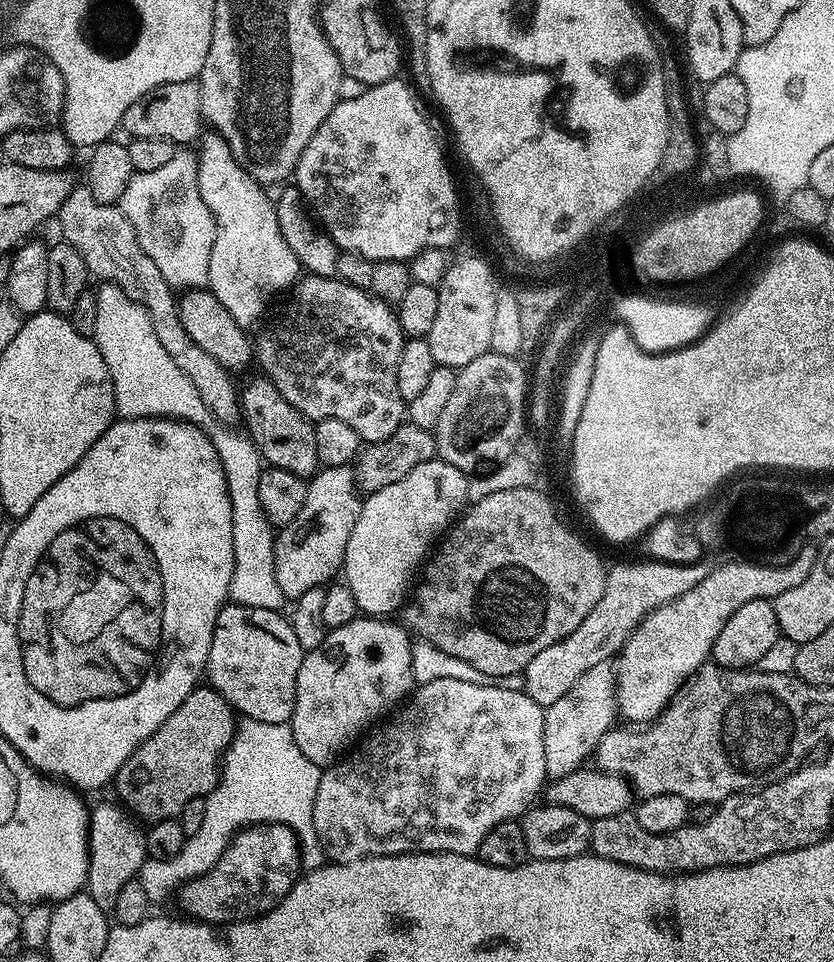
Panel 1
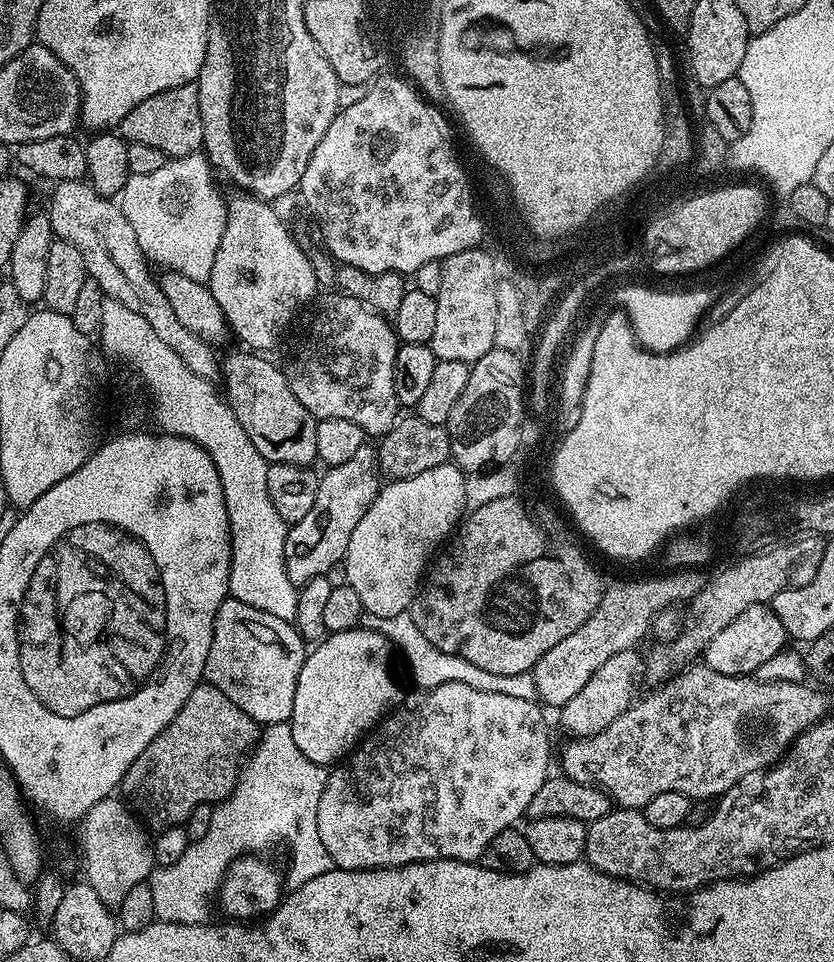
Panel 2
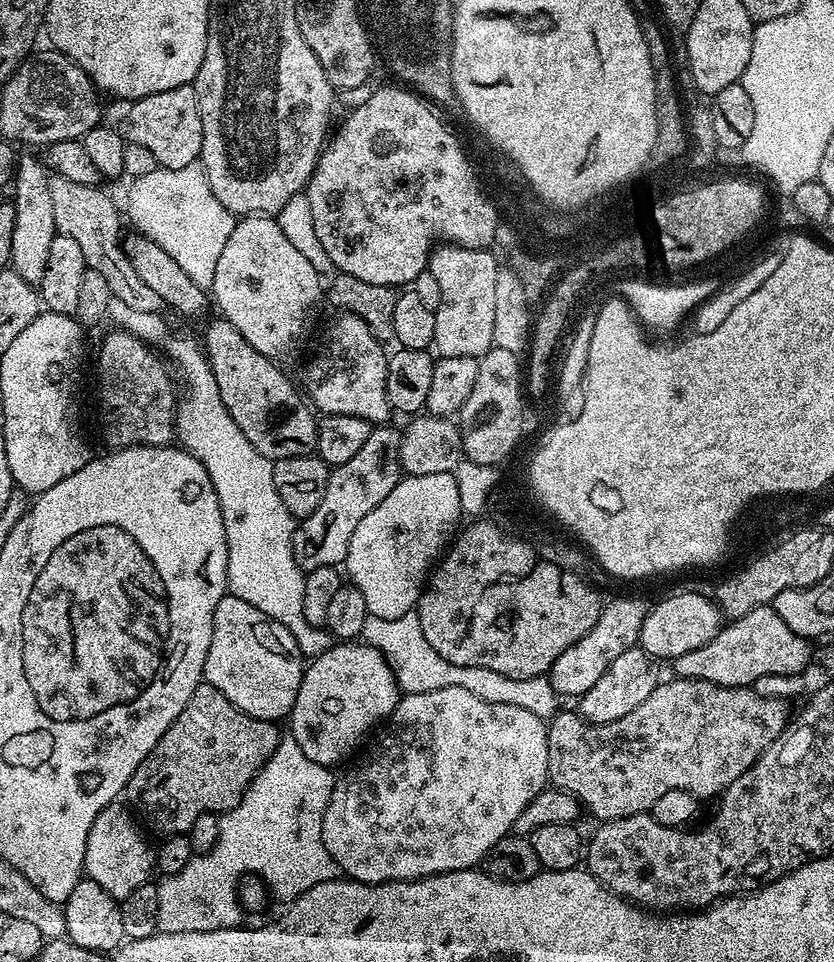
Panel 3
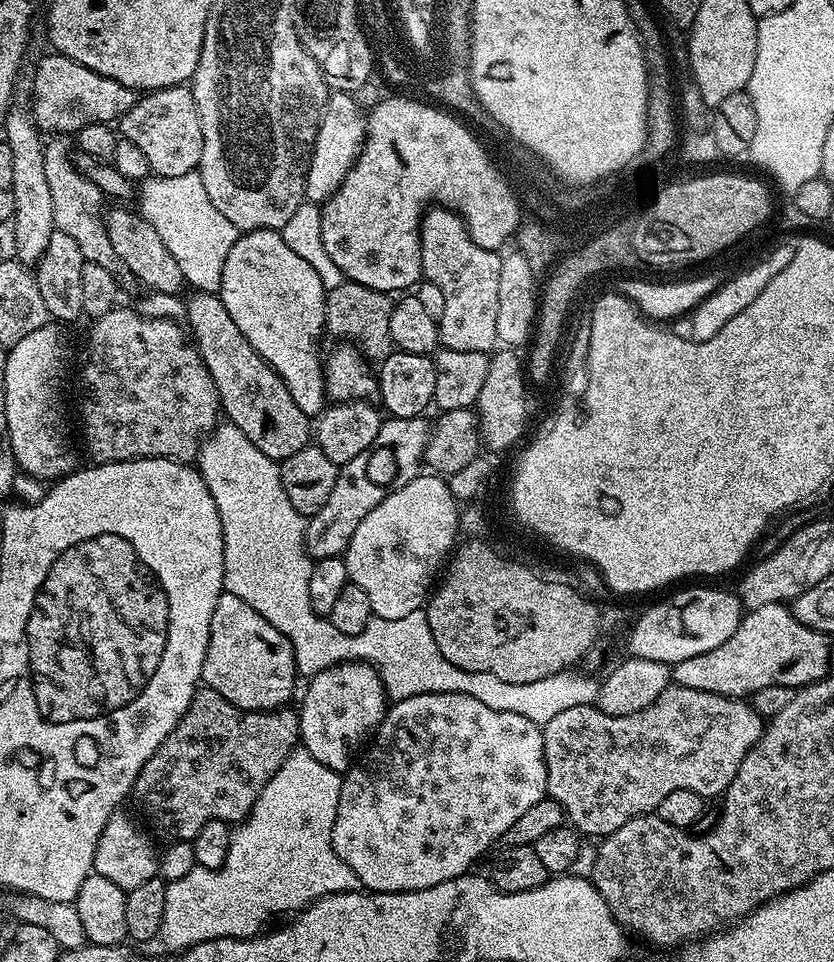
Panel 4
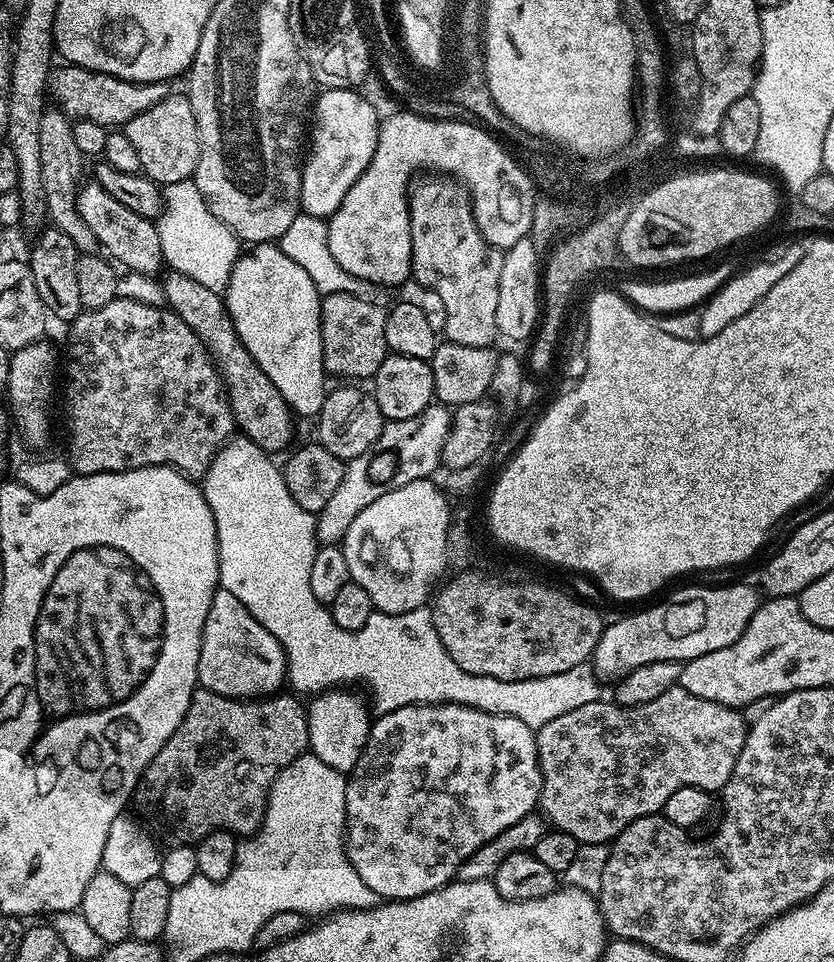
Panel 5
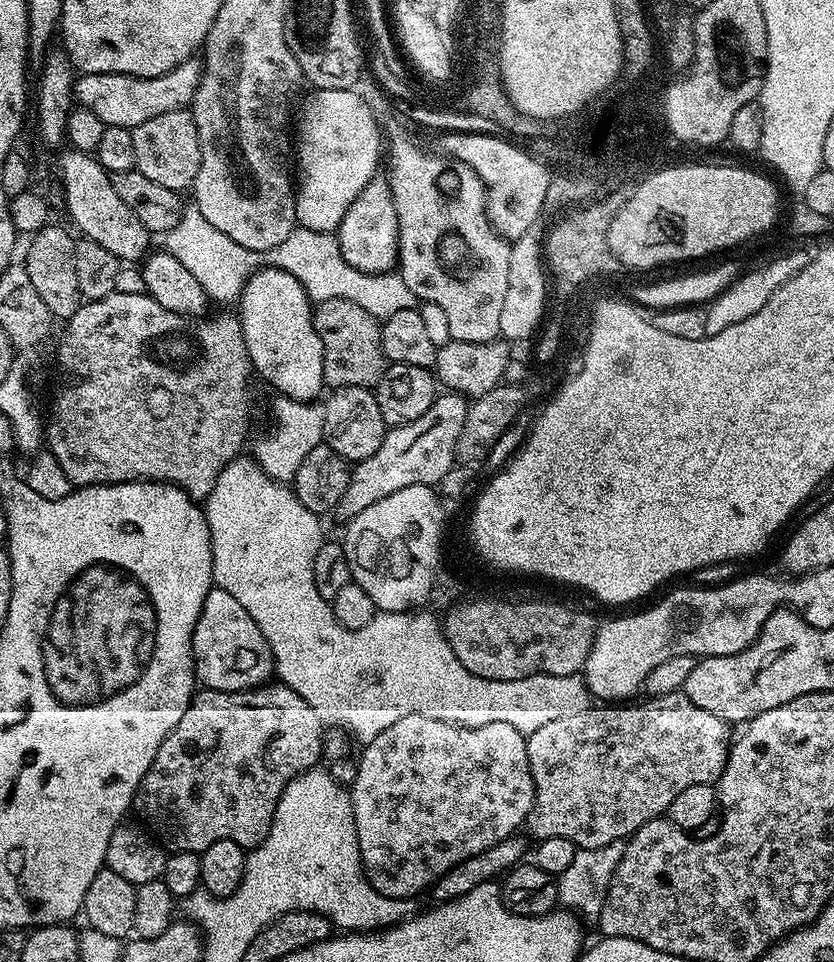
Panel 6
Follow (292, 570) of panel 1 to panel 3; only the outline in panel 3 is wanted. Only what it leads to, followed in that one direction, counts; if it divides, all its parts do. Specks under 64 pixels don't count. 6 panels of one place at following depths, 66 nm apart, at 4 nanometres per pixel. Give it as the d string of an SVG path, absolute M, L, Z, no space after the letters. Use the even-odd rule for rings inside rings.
M392 426L373 427L370 438L362 445L362 450L350 458L350 462L335 465L328 473L326 495L314 514L303 517L299 521L292 539L294 558L305 573L319 568L336 568L343 565L348 558L350 538L354 538L354 530L358 530L358 522L394 490L398 479L398 468L388 461L387 448L399 449L402 436Z

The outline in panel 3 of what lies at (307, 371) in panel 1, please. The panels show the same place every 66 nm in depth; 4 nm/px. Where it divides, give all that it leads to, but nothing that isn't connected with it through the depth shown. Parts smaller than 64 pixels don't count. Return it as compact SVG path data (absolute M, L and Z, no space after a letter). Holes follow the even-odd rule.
M340 314L336 321L329 326L324 332L324 341L316 348L316 353L308 360L308 392L306 388L306 396L310 401L311 407L315 409L317 413L329 416L330 414L350 414L354 418L362 418L368 424L373 426L384 426L389 423L388 420L391 416L394 416L394 409L390 406L390 398L386 394L386 370L388 369L388 357L389 353L384 352L385 345L381 342L375 334L370 330L370 326L366 326L366 322L362 322L362 318L353 316L351 314Z

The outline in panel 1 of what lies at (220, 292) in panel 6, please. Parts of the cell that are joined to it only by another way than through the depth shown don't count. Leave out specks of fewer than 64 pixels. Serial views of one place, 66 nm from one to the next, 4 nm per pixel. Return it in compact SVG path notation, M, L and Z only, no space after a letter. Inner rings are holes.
M177 150L170 162L165 162L159 170L133 172L130 186L126 186L126 194L122 194L119 208L124 211L130 226L134 226L134 234L138 234L138 242L150 258L154 258L154 266L162 270L162 278L174 290L202 288L207 285L208 271L210 270L210 250L214 250L216 237L216 219L212 217L202 194L198 190L198 166L200 165L197 153L192 150Z

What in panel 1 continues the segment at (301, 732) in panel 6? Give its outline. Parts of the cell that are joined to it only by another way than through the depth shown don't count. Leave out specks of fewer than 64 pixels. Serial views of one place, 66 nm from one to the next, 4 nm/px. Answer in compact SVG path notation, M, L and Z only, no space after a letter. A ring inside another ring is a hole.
M211 686L195 688L118 770L114 789L120 795L119 803L144 822L177 819L186 802L207 797L216 788L224 751L232 741L237 723L237 713L221 692Z

